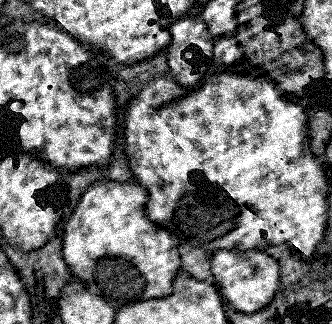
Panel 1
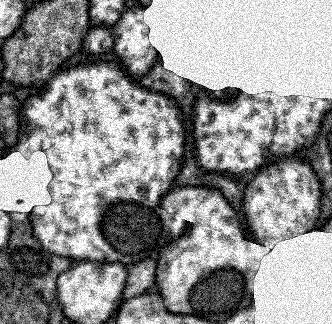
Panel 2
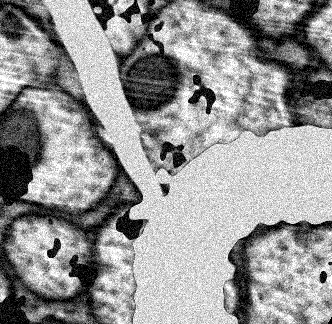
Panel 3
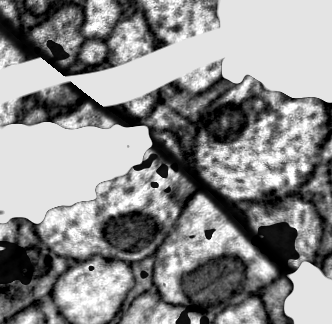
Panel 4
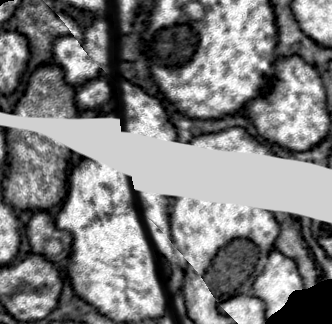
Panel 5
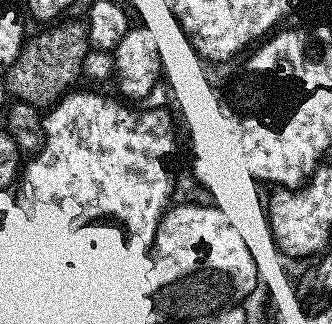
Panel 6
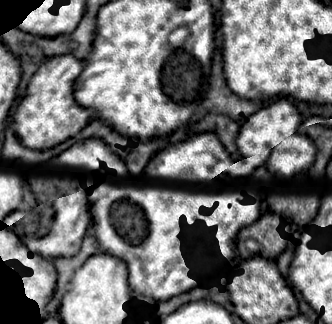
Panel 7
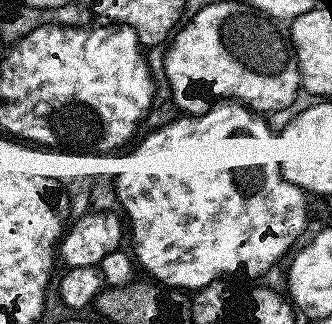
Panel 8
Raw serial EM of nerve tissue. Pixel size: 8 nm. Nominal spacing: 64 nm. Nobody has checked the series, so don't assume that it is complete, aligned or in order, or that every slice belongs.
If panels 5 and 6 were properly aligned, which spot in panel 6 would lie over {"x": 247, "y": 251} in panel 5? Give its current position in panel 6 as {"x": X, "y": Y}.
{"x": 221, "y": 286}

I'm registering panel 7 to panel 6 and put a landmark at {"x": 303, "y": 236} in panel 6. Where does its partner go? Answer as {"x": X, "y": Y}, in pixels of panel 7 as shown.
{"x": 36, "y": 121}

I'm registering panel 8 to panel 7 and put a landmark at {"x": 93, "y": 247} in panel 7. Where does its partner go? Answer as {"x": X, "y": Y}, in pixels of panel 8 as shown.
{"x": 277, "y": 125}

